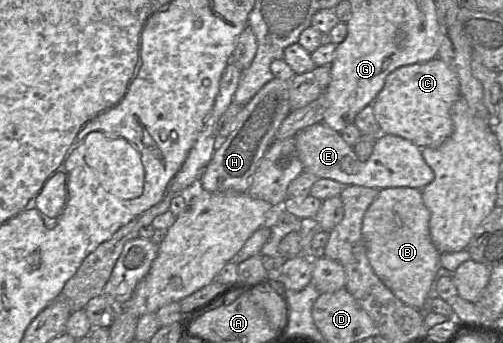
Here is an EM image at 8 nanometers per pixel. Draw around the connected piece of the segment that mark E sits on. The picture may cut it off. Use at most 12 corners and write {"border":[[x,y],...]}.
{"border":[[323,122],[295,135],[304,171],[344,186],[422,189],[422,150],[381,133],[366,161]]}

